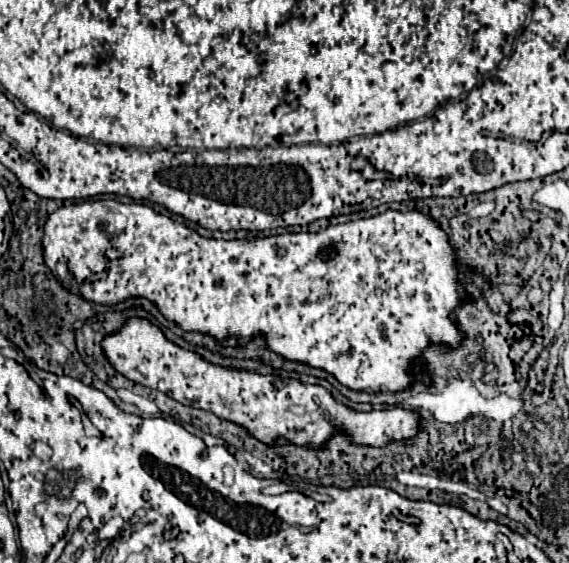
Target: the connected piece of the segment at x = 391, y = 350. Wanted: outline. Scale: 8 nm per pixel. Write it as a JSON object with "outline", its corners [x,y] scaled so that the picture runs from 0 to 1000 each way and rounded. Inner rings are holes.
{"outline":[[[162,355],[162,359],[144,359],[144,362],[123,362],[109,366],[98,373],[81,401],[77,401],[77,462],[88,472],[88,480],[98,476],[102,462],[116,462],[123,472],[123,483],[130,487],[137,501],[137,519],[172,540],[207,540],[228,526],[253,526],[267,536],[278,540],[285,558],[309,572],[320,586],[327,590],[359,590],[376,597],[390,615],[429,615],[436,604],[443,604],[446,593],[464,593],[471,618],[496,629],[506,639],[527,639],[538,643],[552,654],[569,654],[573,661],[587,664],[605,686],[622,689],[622,693],[657,693],[664,696],[671,686],[675,693],[710,693],[724,675],[742,675],[752,679],[752,664],[728,668],[721,661],[724,643],[742,636],[742,622],[756,607],[777,607],[784,615],[805,618],[812,593],[805,579],[791,568],[791,558],[808,544],[815,533],[815,512],[808,508],[805,497],[805,480],[801,480],[801,448],[787,437],[784,416],[773,409],[770,394],[724,373],[724,377],[696,377],[696,373],[678,373],[675,380],[654,384],[654,387],[636,387],[626,394],[608,394],[608,398],[591,398],[576,401],[573,409],[559,416],[531,412],[531,416],[492,416],[492,419],[475,419],[475,423],[443,423],[443,426],[369,426],[348,419],[341,409],[327,405],[323,398],[306,394],[295,384],[285,384],[271,377],[264,366],[251,361],[234,359],[214,362],[207,355]]]}

